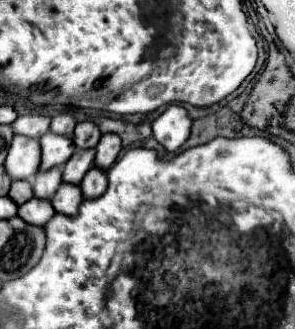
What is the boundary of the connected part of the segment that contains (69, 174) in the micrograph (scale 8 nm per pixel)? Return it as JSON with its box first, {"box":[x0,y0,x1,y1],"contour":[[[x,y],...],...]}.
{"box":[63,149,95,183],"contour":[[[79,149],[71,155],[71,159],[63,165],[63,179],[73,179],[73,183],[81,183],[83,175],[95,161],[95,149]]]}

